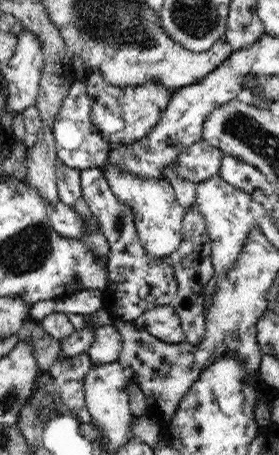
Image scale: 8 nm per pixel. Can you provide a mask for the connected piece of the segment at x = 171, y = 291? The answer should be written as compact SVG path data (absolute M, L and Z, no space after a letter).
M100 169L80 170L82 177L82 197L88 203L90 211L98 219L98 223L108 245L111 248L108 270L107 287L103 290L104 305L103 309L114 318L120 318L123 321L133 322L146 311L160 308L162 306L171 306L174 298L177 296L179 288L176 276L174 276L174 266L176 266L176 258L172 262L172 254L164 258L154 258L144 251L139 240L139 233L135 224L134 211L128 203L122 203L110 189L108 179L104 177L104 173Z

